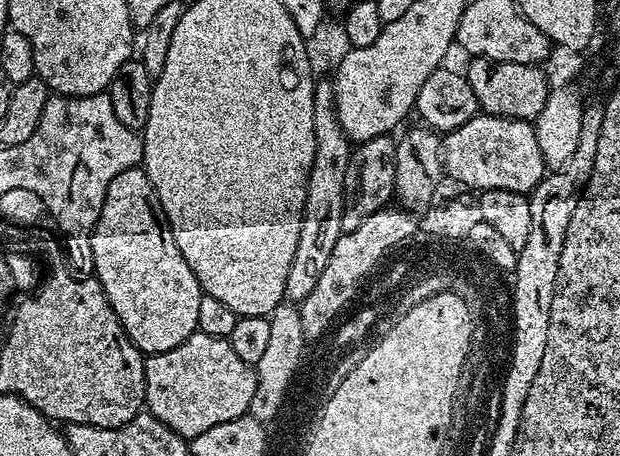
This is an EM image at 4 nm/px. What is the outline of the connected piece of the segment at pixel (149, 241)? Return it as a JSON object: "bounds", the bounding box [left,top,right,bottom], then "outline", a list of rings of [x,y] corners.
{"bounds":[90,168,204,354],"outline":[[[129,168],[108,182],[108,194],[90,236],[90,245],[94,259],[93,275],[100,282],[112,310],[116,310],[116,318],[120,318],[128,338],[143,354],[172,350],[198,331],[200,298],[204,293],[196,282],[196,274],[192,274],[192,266],[184,262],[184,254],[180,254],[180,246],[176,246],[172,238],[172,230],[145,168]]]}

